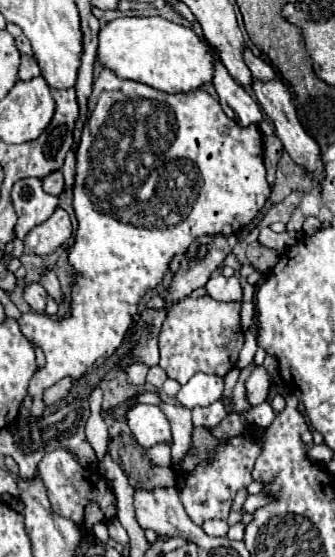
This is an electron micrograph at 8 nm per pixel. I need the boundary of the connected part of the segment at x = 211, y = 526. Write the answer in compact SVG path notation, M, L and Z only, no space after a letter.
M215 519L204 522L202 528L207 535L213 537L226 536L229 530L229 526L226 521Z

